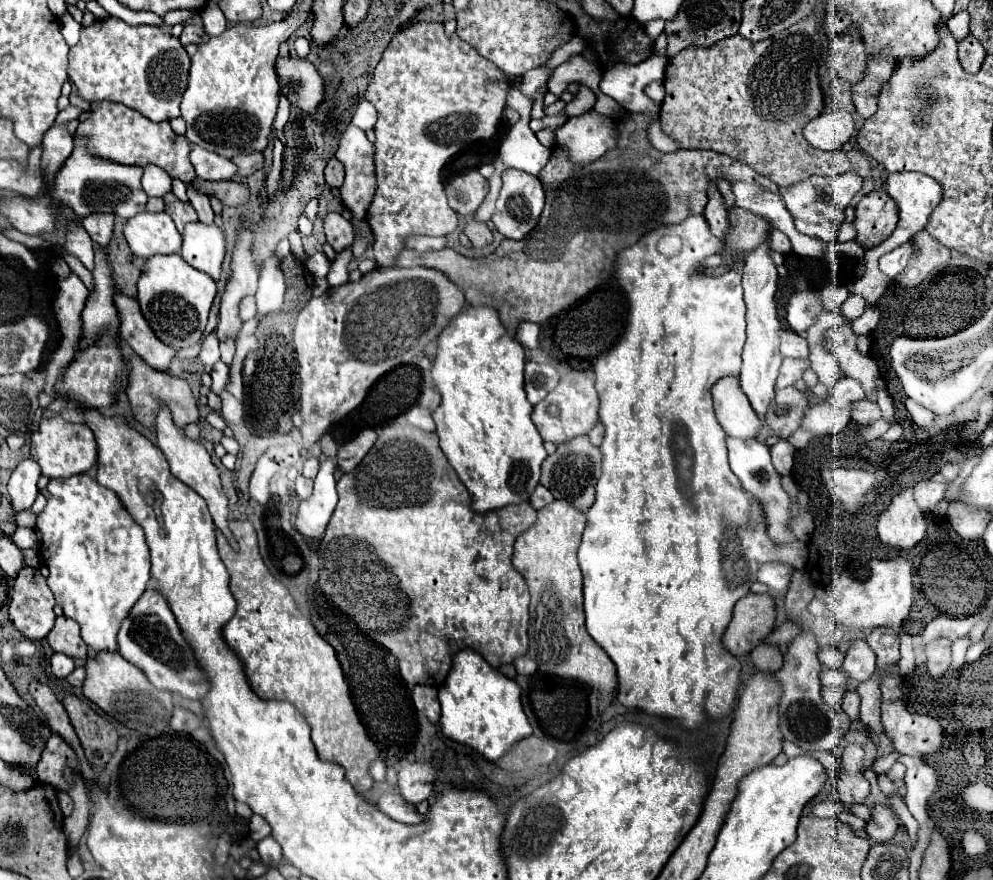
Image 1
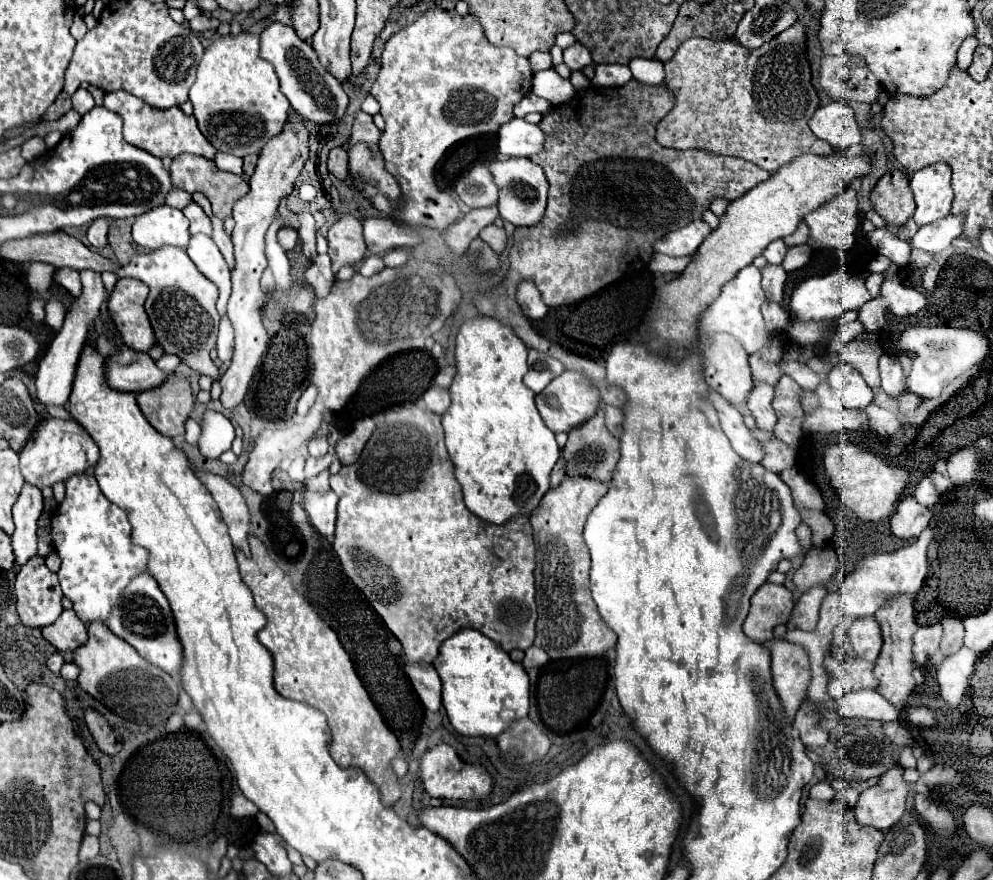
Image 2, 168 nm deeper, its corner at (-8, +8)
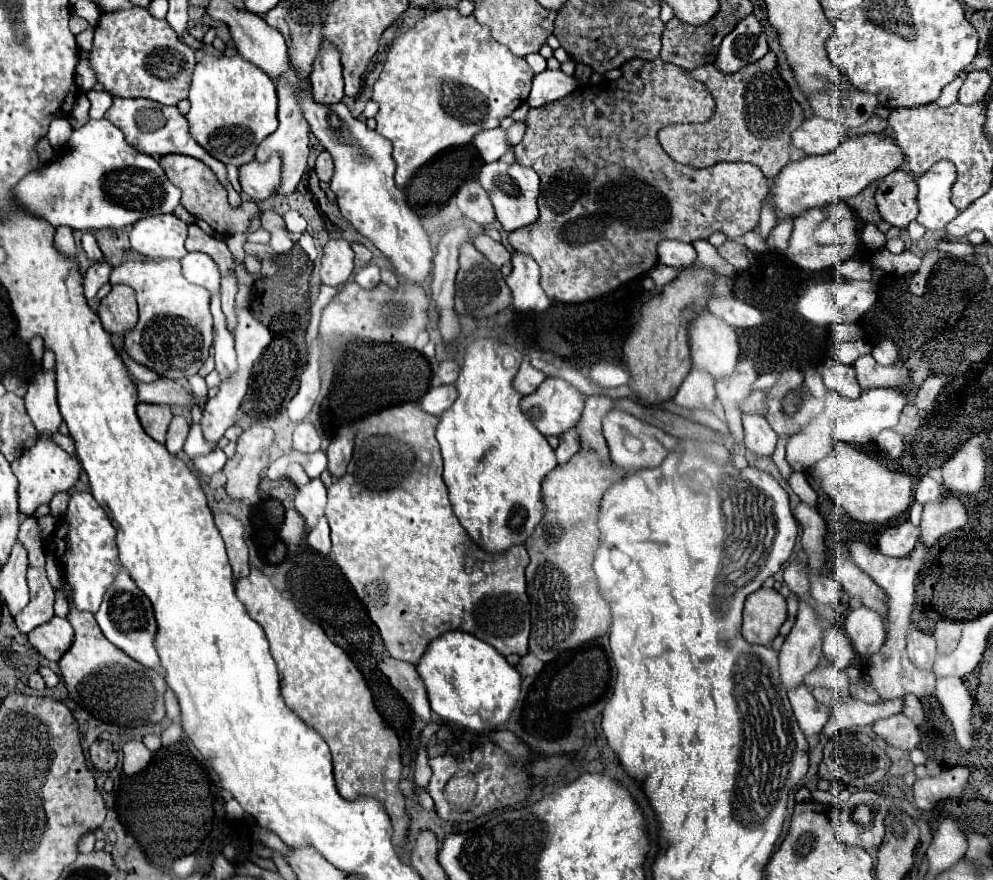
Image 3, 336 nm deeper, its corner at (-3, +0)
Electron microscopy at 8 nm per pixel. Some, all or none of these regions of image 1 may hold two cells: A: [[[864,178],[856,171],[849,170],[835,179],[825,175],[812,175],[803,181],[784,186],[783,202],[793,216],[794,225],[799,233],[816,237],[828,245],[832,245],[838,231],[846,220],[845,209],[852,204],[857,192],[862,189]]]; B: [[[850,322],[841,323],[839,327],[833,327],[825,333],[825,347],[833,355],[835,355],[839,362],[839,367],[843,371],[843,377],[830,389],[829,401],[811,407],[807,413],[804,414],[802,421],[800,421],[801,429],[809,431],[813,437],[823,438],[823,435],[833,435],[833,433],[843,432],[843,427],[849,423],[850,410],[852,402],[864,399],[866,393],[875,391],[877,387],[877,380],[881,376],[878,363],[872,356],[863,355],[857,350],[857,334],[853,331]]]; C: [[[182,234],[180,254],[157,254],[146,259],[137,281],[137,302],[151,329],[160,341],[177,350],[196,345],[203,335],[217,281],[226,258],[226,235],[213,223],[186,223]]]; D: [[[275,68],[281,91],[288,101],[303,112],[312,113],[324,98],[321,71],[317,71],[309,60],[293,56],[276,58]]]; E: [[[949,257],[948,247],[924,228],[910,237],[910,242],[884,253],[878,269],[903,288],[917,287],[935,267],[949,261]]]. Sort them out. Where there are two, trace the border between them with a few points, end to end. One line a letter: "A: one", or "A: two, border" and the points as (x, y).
A: one
B: two, border (845, 377), (852, 377), (857, 380), (866, 392)
C: two, border (179, 254), (192, 266), (206, 272), (216, 281)
D: one
E: two, border (910, 242), (910, 257), (906, 265), (893, 280)

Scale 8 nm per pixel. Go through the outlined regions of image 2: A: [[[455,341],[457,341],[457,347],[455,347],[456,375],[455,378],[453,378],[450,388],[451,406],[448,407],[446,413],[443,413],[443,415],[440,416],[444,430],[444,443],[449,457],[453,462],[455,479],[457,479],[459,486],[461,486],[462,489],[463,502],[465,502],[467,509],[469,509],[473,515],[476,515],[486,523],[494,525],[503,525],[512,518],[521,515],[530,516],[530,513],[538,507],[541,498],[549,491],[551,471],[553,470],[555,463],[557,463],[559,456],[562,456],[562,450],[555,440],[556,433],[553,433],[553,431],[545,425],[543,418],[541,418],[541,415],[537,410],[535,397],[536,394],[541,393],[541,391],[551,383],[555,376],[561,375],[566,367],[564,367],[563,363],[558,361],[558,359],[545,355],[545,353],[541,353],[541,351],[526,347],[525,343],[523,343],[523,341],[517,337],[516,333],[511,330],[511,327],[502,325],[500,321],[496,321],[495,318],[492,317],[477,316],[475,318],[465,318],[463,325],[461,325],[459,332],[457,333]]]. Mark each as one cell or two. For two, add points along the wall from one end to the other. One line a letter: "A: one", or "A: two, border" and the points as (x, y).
A: two, border (528, 348), (526, 356), (527, 370), (523, 376), (523, 381), (535, 394)

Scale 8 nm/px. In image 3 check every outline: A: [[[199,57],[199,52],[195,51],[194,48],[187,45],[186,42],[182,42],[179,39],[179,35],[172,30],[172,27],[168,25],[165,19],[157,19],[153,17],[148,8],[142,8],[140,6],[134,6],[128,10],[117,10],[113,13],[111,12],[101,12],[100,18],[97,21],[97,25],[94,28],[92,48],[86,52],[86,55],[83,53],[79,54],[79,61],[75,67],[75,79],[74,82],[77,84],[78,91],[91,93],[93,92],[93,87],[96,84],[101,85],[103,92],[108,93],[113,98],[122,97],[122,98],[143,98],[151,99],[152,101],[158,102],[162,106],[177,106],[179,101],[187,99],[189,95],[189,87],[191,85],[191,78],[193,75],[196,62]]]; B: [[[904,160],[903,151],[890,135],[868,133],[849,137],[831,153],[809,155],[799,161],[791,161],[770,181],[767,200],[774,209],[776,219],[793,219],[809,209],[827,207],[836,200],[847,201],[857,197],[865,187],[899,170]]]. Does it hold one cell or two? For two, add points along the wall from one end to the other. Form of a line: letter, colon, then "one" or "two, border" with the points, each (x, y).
A: two, border (79, 59), (89, 66), (96, 83)
B: one

